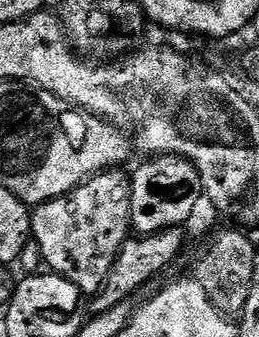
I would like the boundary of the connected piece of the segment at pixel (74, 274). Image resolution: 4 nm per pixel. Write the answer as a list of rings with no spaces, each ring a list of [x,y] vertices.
[[[108,169],[92,175],[60,199],[50,199],[47,203],[40,203],[34,208],[31,217],[33,243],[34,246],[39,246],[44,261],[51,266],[48,268],[54,274],[75,283],[79,292],[87,297],[103,288],[104,281],[113,269],[115,258],[119,255],[119,250],[122,249],[124,241],[128,239],[132,231],[131,175],[123,172],[123,169]]]

